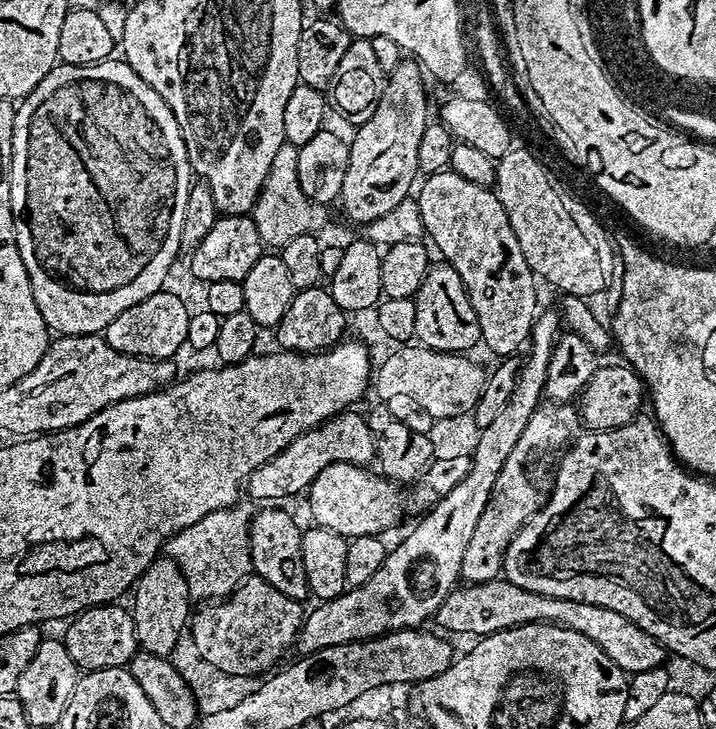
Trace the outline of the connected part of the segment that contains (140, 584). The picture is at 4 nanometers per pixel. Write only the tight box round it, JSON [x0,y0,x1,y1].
[130,558,190,657]

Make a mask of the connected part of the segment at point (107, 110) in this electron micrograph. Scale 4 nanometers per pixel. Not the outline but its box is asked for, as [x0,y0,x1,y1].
[10,58,194,336]

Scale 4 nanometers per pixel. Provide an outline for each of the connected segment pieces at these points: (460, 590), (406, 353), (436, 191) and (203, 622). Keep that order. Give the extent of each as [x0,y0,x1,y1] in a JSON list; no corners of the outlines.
[[434,578,666,674],[374,344,487,433],[418,171,538,358],[190,576,306,678]]

